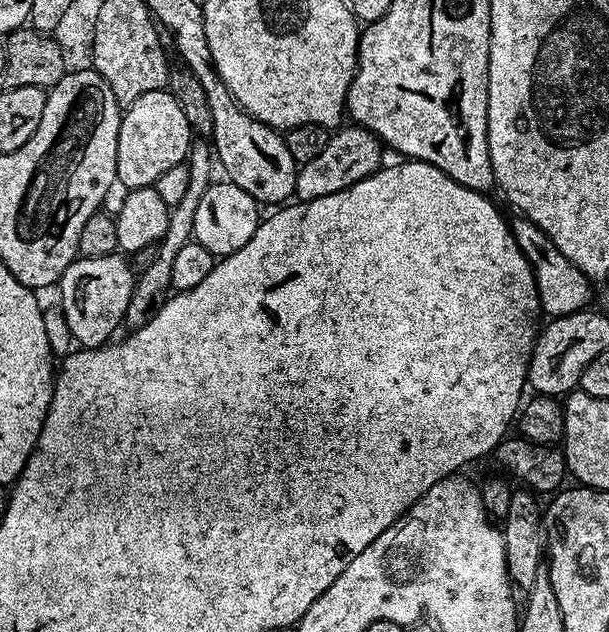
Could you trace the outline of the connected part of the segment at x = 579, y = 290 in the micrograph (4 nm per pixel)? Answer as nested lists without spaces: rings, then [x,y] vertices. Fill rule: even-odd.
[[[517,216],[517,219],[512,219],[511,225],[515,240],[533,269],[542,311],[546,315],[549,314],[550,319],[554,319],[586,309],[590,305],[590,278],[575,264],[571,264],[571,260],[567,260],[567,256],[563,256],[563,252],[559,252],[559,248],[555,248],[552,240],[534,222],[530,222],[524,216]]]

